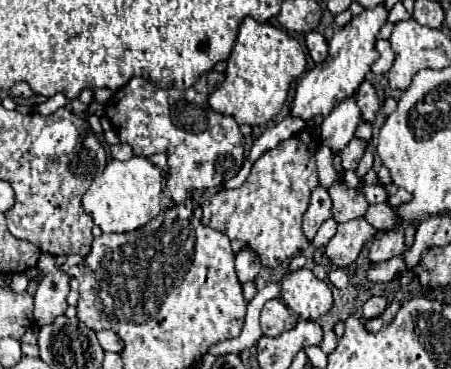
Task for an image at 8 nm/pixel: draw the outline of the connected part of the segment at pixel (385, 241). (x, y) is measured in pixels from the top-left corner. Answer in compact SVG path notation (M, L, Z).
M386 231L380 239L372 241L368 257L372 263L382 263L382 261L402 255L406 249L408 245L406 245L404 231Z

